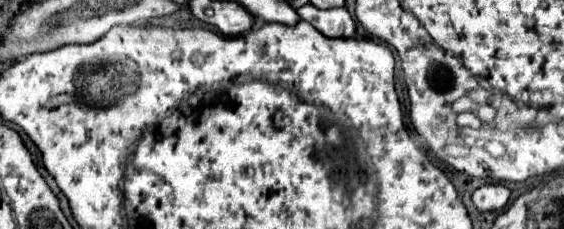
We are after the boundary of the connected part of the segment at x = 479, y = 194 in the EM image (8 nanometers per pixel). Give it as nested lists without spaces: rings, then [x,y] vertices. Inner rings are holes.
[[[481,184],[473,192],[473,204],[479,210],[501,210],[509,200],[509,188],[503,184]]]

